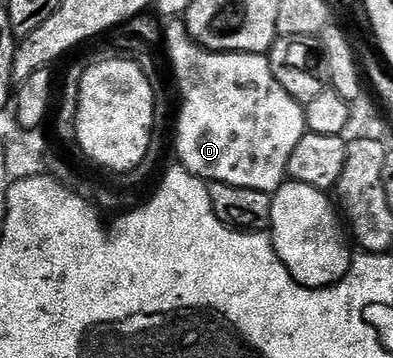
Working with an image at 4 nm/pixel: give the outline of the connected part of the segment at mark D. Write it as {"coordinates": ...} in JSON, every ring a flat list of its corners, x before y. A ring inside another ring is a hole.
{"coordinates":[[170,20,164,26,164,50,170,53,170,66,174,69,174,78,178,81,178,90,182,93,182,111,178,114,178,158,183,170,190,174,195,174,197,178,205,180,207,183,223,182,232,184,236,188,256,188,256,192,264,192,273,195,275,190,280,189,283,182,287,181,286,169,288,160,292,157,296,144,308,132,306,128,306,112,303,103,296,101,288,92,284,92,284,87,276,76,272,76,270,59,266,54,218,54,214,50,206,50,198,43,192,41,186,32,185,21]]}

